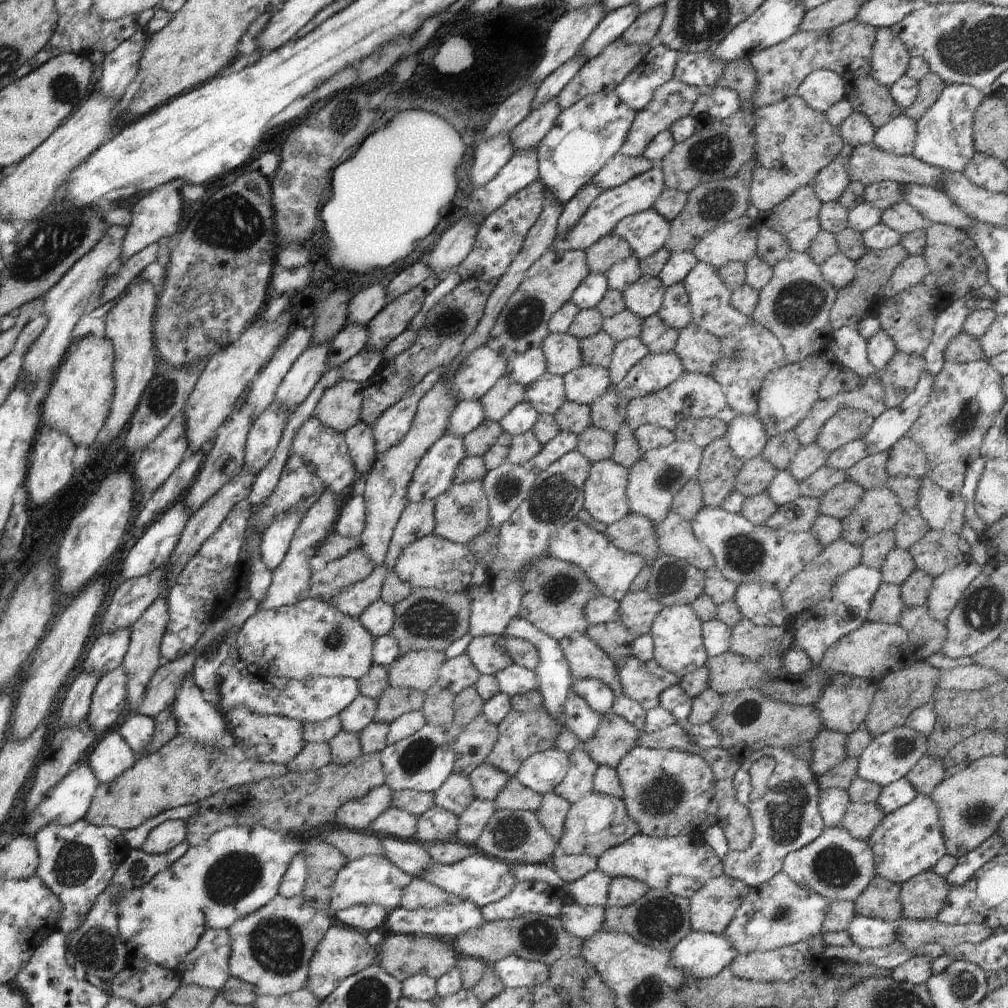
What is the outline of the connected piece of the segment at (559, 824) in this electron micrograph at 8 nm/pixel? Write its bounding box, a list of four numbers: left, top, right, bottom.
[535,791,571,843]

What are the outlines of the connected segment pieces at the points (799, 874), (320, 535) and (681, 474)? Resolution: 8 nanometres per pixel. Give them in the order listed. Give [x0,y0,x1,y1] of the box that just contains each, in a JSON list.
[[782,827,875,901],[257,492,342,610],[626,439,703,524]]

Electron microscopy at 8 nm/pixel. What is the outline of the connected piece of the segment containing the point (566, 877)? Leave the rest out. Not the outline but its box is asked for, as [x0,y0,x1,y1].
[549,844,597,883]

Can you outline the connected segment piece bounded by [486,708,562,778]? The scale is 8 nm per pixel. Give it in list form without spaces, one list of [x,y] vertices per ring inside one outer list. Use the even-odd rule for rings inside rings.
[[[544,708],[533,713],[521,713],[511,709],[504,720],[497,725],[499,735],[492,752],[486,757],[486,762],[507,774],[509,778],[515,777],[520,766],[529,756],[554,748],[554,739],[562,730],[561,726]]]

